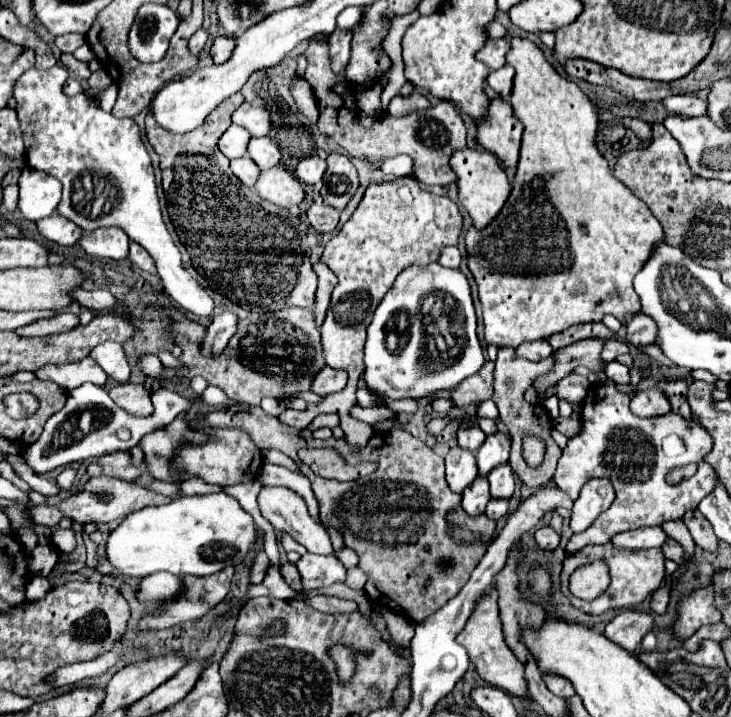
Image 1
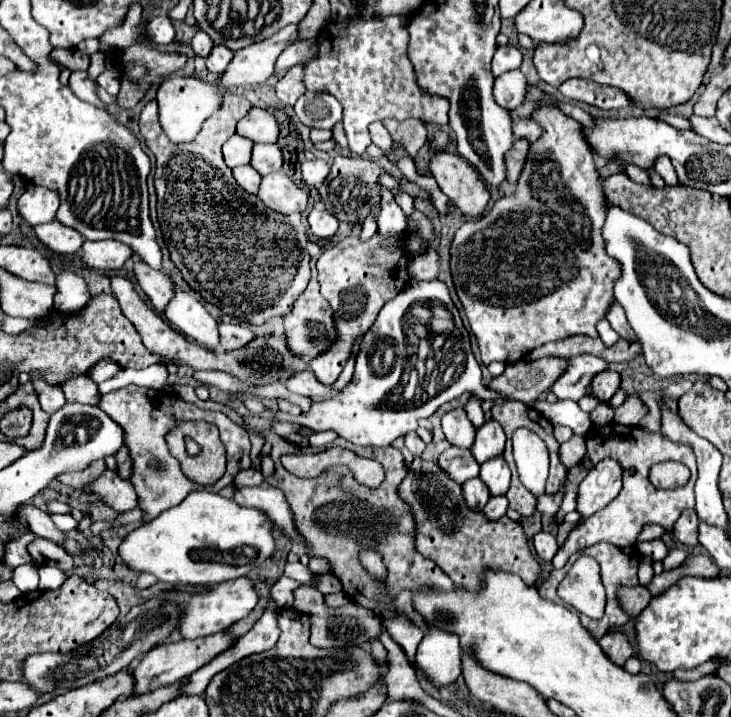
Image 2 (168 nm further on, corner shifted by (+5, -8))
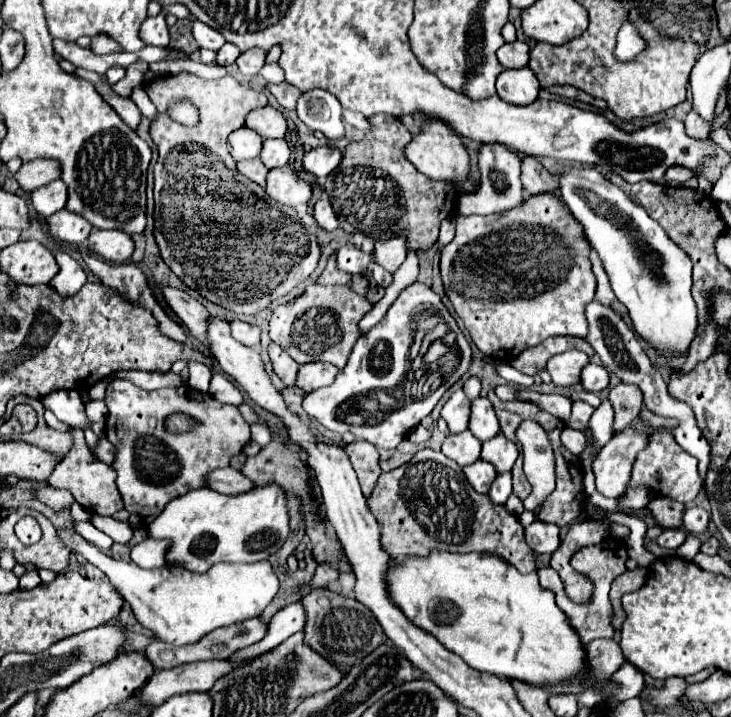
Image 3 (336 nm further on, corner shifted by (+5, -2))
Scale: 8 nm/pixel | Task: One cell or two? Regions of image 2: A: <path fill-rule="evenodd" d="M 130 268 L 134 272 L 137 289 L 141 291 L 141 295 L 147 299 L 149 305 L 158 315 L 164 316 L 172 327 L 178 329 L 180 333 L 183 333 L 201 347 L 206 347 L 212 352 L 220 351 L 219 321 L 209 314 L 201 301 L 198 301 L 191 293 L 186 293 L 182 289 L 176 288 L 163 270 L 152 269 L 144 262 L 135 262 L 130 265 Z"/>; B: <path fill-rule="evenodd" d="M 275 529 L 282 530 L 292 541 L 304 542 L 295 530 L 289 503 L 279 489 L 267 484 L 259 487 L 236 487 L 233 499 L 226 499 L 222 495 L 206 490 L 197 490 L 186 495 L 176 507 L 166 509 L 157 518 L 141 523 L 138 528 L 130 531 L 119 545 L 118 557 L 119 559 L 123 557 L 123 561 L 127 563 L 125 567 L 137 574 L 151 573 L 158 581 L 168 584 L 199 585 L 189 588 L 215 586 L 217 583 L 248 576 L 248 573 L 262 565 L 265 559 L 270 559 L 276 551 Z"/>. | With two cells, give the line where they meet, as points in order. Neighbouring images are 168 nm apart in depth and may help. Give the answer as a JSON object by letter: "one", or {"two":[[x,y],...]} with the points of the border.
{"A":{"two":[[175,287],[174,294],[165,309],[165,316]]},"B":{"two":[[232,500],[244,506],[259,508],[268,516],[275,528]]}}

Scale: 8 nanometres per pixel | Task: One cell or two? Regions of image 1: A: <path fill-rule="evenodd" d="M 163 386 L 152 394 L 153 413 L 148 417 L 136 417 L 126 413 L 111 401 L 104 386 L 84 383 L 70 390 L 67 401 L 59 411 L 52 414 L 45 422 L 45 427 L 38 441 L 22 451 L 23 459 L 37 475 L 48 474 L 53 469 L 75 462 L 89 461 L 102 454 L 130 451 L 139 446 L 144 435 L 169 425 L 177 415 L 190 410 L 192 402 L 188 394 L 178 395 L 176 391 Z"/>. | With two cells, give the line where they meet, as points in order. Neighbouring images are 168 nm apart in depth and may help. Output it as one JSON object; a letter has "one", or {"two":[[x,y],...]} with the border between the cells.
{"A":"one"}

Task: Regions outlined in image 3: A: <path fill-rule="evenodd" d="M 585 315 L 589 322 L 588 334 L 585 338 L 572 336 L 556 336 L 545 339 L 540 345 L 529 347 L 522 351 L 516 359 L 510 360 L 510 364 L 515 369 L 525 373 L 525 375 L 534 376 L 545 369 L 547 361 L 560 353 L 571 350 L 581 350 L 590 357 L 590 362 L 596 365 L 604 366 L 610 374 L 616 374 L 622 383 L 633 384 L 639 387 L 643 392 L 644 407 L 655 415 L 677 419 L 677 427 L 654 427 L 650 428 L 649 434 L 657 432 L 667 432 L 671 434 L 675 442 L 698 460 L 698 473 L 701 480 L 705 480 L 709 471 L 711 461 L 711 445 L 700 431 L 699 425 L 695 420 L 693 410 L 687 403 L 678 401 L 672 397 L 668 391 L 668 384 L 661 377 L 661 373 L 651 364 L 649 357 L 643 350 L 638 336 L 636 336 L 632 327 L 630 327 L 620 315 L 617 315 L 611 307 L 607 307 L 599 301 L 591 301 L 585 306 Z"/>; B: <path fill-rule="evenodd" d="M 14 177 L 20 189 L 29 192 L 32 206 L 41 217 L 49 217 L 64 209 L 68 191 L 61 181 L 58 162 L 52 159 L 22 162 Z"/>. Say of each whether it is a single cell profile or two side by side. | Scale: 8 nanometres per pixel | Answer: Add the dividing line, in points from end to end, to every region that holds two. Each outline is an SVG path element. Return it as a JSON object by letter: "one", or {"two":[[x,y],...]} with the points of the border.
{"A":{"two":[[585,338],[596,352],[602,365]]},"B":{"two":[[59,178],[38,186],[29,193]]}}

